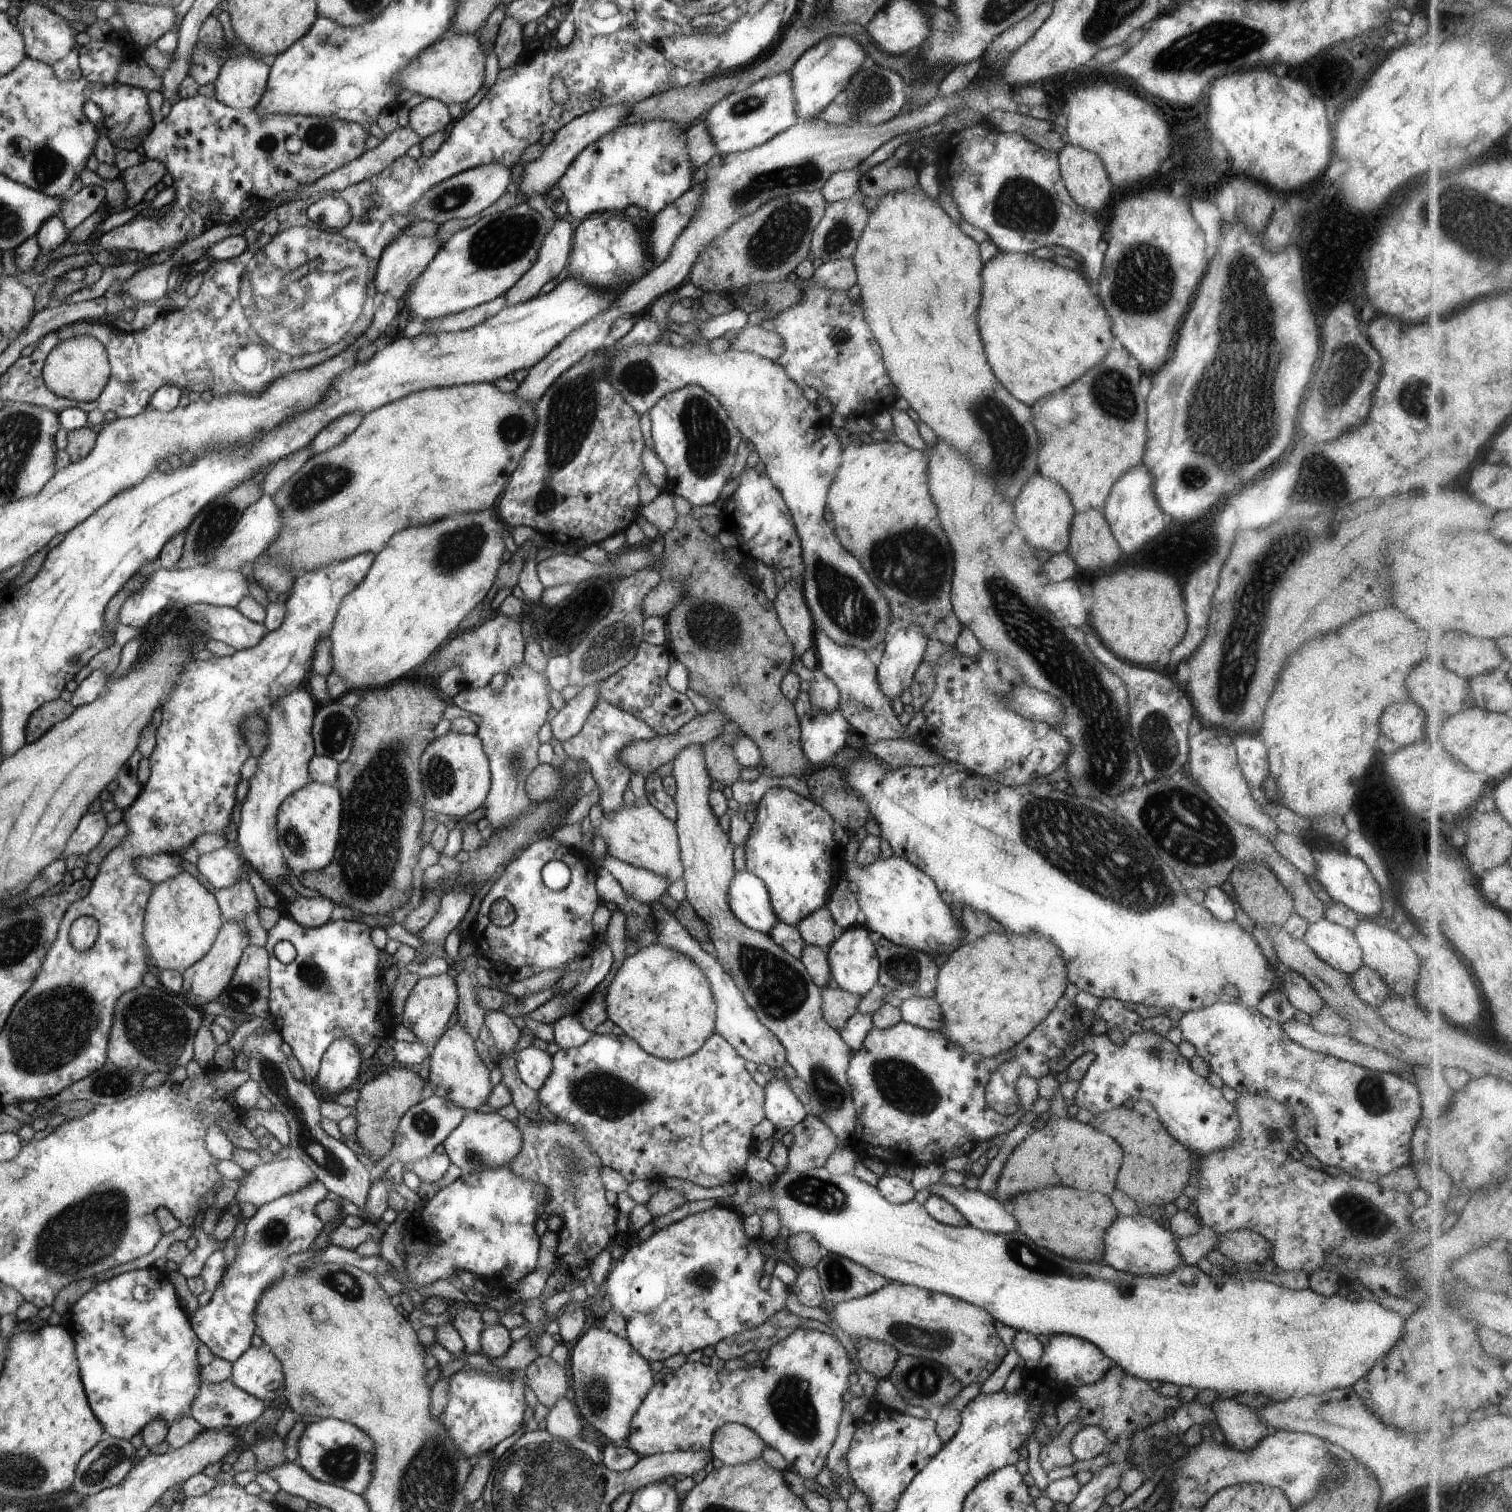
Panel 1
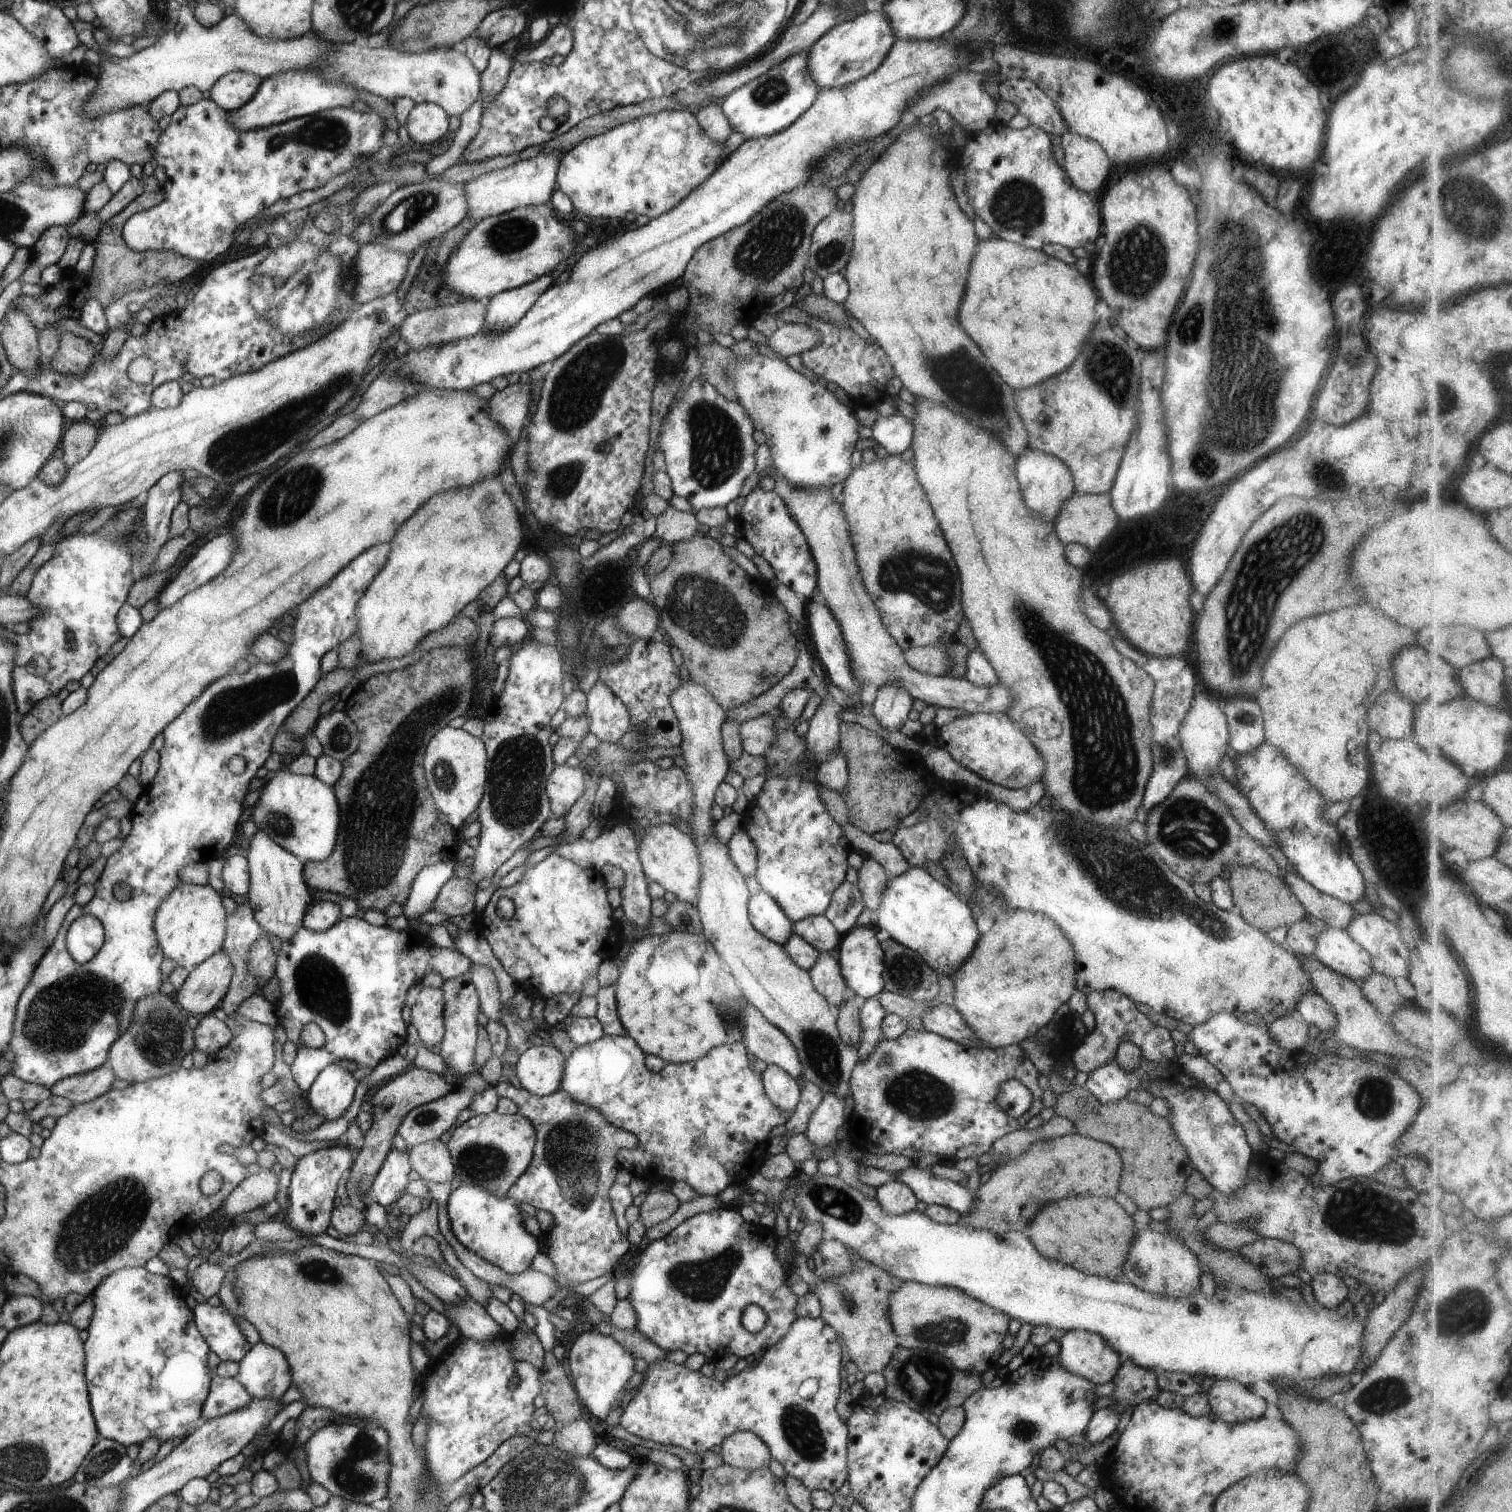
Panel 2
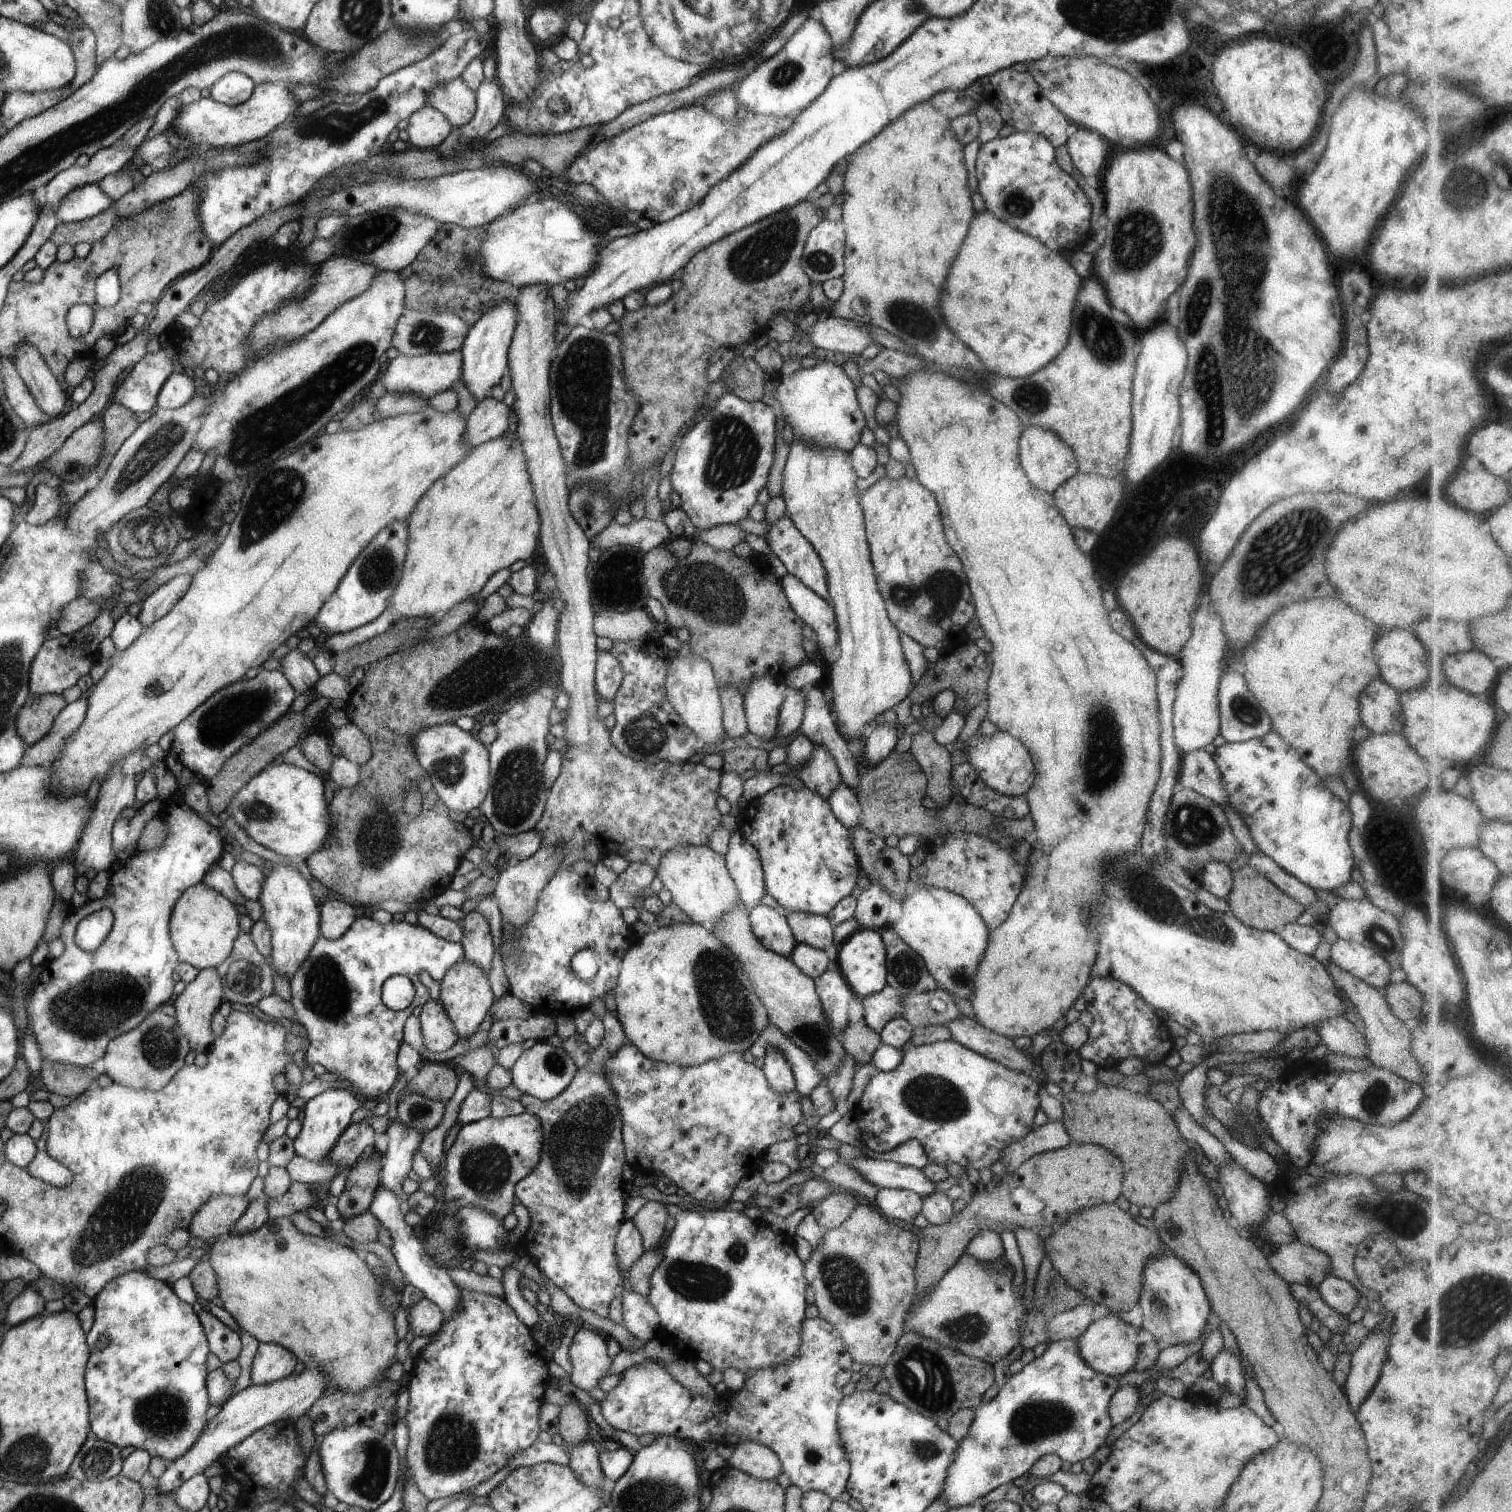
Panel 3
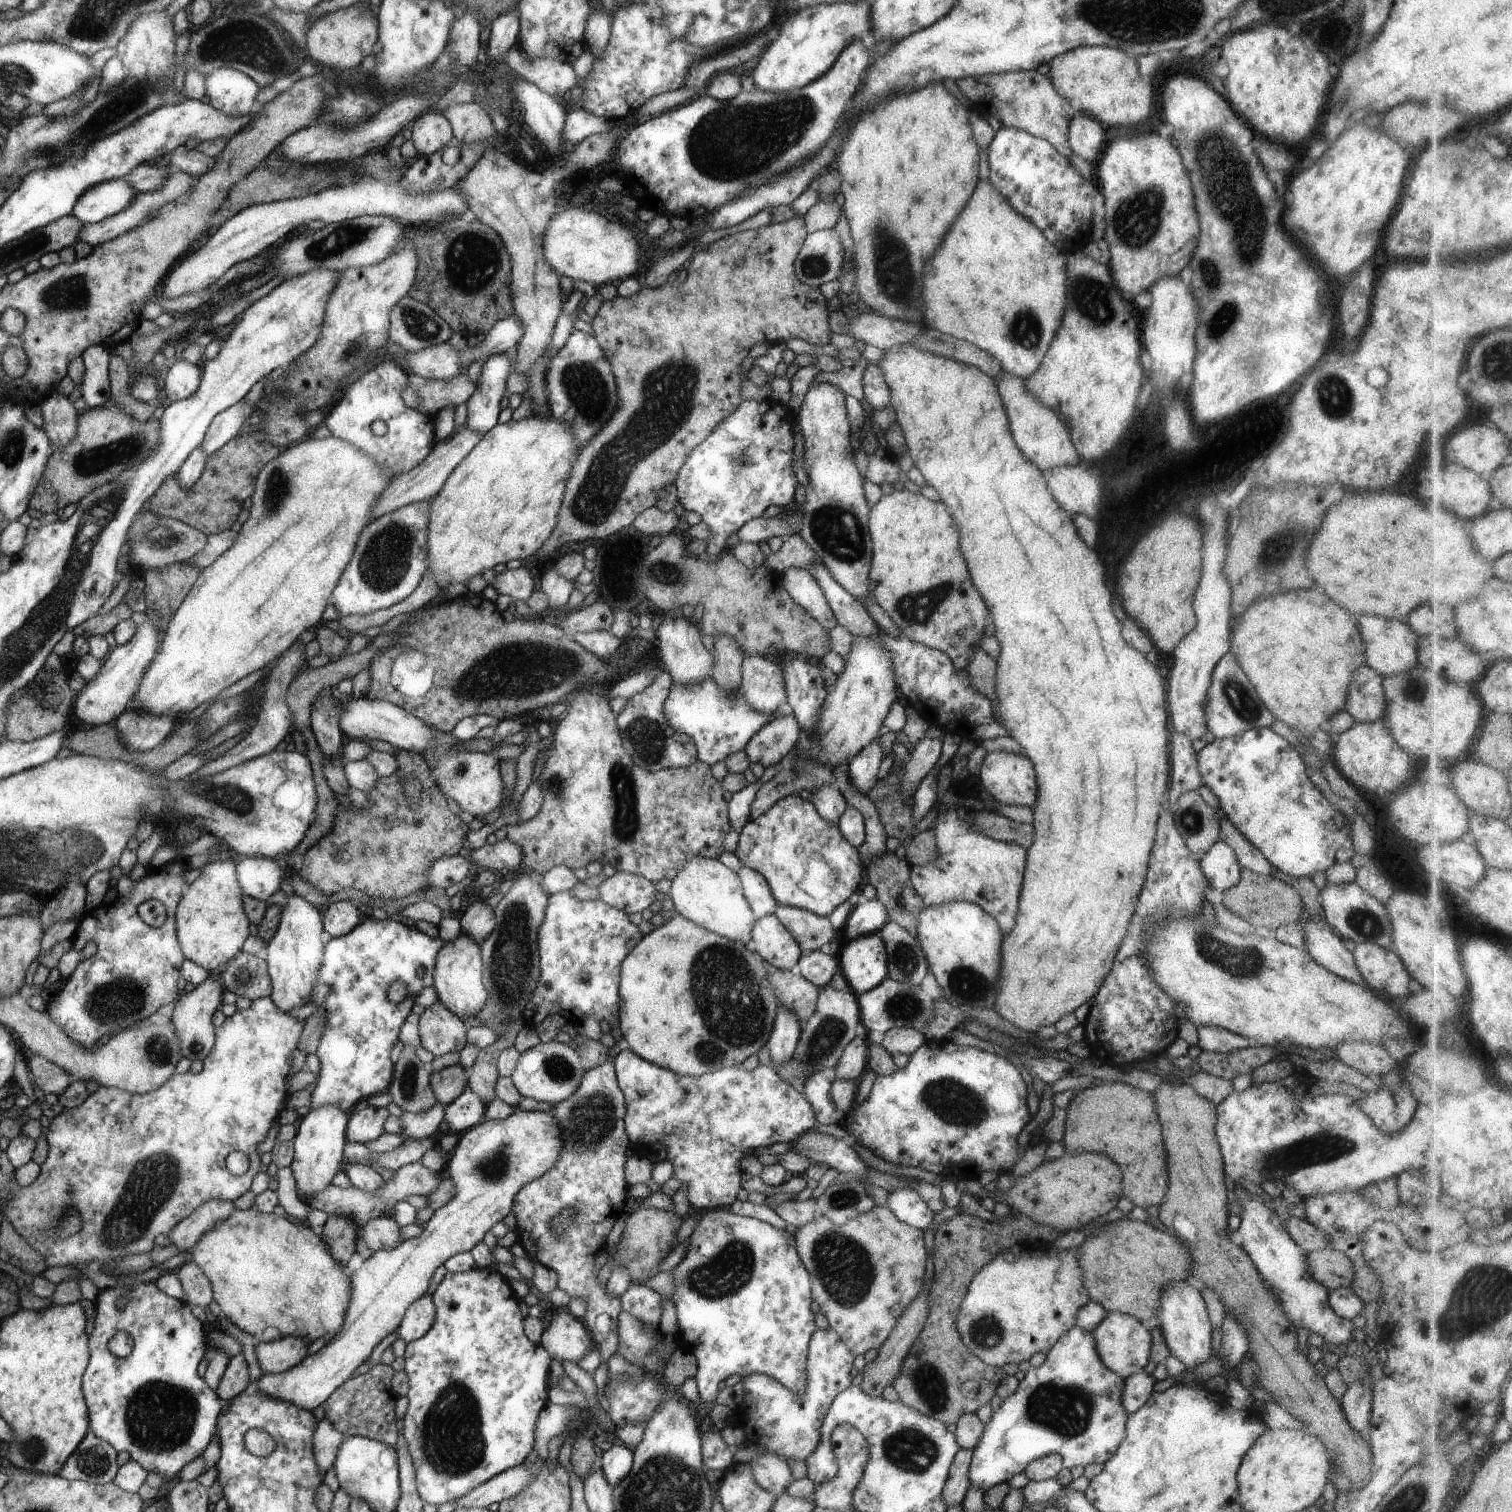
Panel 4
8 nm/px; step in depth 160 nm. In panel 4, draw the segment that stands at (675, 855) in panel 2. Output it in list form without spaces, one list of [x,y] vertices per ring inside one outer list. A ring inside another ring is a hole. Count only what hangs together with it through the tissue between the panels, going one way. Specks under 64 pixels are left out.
[[[690,856],[684,868],[671,881],[669,895],[676,913],[697,926],[744,945],[751,940],[756,917],[742,892],[739,875],[718,859]]]

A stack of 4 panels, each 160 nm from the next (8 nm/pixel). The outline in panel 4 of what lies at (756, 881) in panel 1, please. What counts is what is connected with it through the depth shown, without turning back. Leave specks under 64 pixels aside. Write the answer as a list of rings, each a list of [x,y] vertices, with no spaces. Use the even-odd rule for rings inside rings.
[[[774,914],[764,918],[756,917],[751,934],[751,940],[746,944],[749,950],[780,970],[794,969],[802,951]]]

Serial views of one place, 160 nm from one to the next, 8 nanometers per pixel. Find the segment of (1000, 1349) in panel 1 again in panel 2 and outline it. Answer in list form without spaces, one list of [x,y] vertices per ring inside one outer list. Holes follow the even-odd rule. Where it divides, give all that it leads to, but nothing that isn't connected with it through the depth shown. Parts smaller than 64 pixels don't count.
[[[906,1281],[891,1294],[889,1303],[890,1320],[899,1344],[945,1359],[952,1368],[982,1375],[997,1364],[1004,1352],[1002,1341],[1009,1332],[1009,1316],[958,1287]]]

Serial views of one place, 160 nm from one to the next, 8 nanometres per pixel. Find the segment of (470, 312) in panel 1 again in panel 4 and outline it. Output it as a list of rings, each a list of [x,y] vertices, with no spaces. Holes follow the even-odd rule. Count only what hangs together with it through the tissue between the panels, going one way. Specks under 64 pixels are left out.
[[[402,298],[392,312],[390,312],[389,341],[392,341],[405,351],[418,352],[428,346],[438,346],[448,343],[453,335],[450,322],[444,320],[439,311],[434,311],[430,306],[410,298]]]

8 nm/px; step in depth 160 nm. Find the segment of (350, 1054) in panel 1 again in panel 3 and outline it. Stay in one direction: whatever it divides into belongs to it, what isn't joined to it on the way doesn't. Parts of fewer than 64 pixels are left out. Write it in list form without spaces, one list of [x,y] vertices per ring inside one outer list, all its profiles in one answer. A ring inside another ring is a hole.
[[[328,1089],[311,1098],[300,1111],[301,1129],[300,1134],[293,1139],[293,1149],[295,1154],[309,1161],[324,1161],[337,1144],[338,1137],[352,1124],[352,1114],[360,1107],[371,1112],[378,1102],[376,1100],[366,1100],[360,1102],[354,1093],[348,1089]]]

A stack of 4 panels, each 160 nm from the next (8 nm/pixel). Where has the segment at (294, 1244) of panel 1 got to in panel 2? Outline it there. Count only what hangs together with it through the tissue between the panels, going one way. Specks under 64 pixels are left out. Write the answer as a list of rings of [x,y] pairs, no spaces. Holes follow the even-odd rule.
[[[335,1141],[325,1147],[303,1156],[293,1170],[288,1198],[290,1206],[284,1212],[284,1223],[294,1230],[305,1234],[320,1234],[326,1232],[332,1224],[331,1216],[334,1210],[336,1189],[340,1186],[340,1178],[352,1169],[353,1159],[356,1158],[354,1149],[347,1143]],[[197,1304],[194,1307],[197,1326],[210,1345],[210,1350],[222,1361],[239,1363],[252,1348],[232,1315],[224,1306]]]

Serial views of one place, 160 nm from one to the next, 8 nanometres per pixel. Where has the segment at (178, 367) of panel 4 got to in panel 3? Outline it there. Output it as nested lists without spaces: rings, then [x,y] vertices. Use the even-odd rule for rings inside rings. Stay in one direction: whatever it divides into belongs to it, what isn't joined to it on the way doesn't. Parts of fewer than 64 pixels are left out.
[[[174,371],[162,386],[160,396],[157,398],[157,408],[177,409],[186,404],[197,394],[199,382],[190,377],[185,371]]]

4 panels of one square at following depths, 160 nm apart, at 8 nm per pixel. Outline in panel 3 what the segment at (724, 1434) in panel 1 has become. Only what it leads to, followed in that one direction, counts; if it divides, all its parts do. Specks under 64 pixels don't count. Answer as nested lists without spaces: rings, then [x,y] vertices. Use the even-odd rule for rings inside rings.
[[[752,1441],[739,1442],[733,1447],[733,1454],[727,1460],[734,1467],[758,1480],[774,1481],[783,1474],[778,1455],[767,1446]]]

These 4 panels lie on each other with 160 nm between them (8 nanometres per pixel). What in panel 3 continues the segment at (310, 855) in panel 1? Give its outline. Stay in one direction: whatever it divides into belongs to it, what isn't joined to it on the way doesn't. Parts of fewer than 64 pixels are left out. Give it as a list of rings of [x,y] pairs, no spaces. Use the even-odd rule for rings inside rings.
[[[280,762],[266,765],[255,777],[252,777],[231,799],[225,812],[229,817],[243,828],[250,838],[253,838],[260,846],[274,850],[279,856],[288,856],[292,859],[300,857],[306,859],[310,853],[319,849],[329,837],[332,824],[329,818],[329,806],[324,800],[324,781],[313,773],[306,772],[301,767]]]

